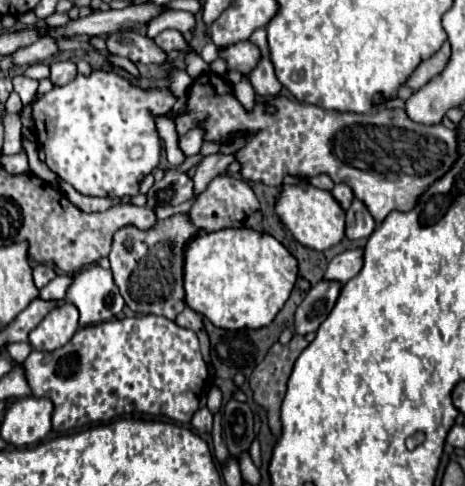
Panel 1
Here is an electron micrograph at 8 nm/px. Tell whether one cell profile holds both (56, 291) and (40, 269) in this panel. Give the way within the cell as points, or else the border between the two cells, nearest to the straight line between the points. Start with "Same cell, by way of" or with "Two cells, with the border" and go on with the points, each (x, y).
Two cells, with the border (39, 290), (41, 290), (41, 288), (44, 288), (47, 284), (49, 284), (49, 282), (52, 282), (59, 275), (59, 272)

